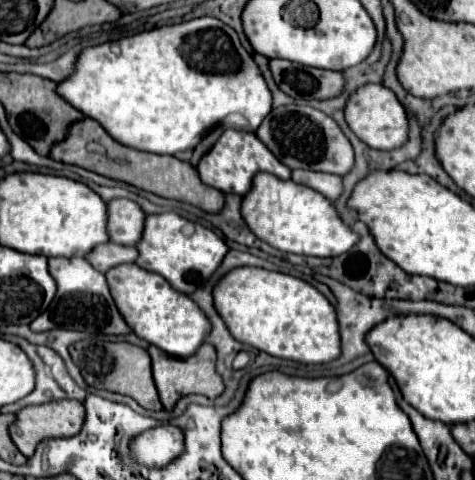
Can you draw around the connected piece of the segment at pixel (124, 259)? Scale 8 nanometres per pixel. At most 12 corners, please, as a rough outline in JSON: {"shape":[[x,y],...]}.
{"shape":[[107,243],[95,247],[87,261],[107,273],[117,265],[135,263],[135,247]]}

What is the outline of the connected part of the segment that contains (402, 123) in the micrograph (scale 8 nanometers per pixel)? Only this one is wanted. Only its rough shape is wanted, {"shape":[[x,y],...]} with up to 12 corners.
{"shape":[[385,85],[359,87],[345,119],[369,147],[409,139],[407,113]]}

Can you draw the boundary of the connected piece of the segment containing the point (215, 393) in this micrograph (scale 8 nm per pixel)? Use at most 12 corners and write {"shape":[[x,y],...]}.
{"shape":[[203,343],[193,357],[151,345],[161,403],[173,411],[191,393],[217,399],[223,379],[217,351]]}

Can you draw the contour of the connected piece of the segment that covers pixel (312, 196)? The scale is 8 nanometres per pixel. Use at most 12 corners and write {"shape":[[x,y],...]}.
{"shape":[[255,175],[241,213],[287,253],[335,257],[359,235],[327,197]]}

